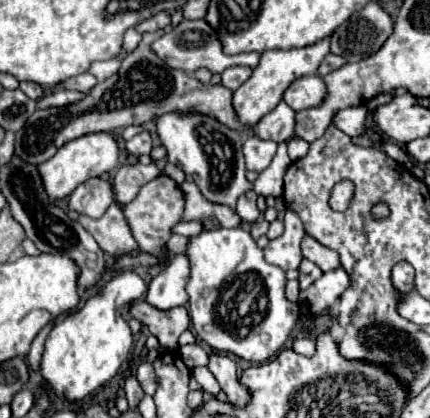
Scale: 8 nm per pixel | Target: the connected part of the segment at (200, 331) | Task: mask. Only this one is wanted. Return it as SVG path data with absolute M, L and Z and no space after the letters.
M244 226L202 230L190 238L186 256L190 258L192 274L186 286L190 296L190 320L196 334L216 352L234 354L246 362L266 362L283 347L288 334L298 322L298 306L286 298L286 272L264 260L262 248Z

